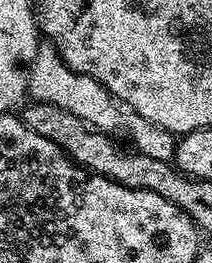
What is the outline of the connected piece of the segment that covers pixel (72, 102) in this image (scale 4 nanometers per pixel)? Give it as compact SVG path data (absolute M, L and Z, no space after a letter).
M43 42L39 45L27 73L27 91L32 101L61 106L61 110L69 110L69 114L77 114L77 118L84 120L92 129L116 134L115 132L127 132L131 128L132 138L139 140L138 151L144 152L149 158L174 161L176 133L166 132L163 128L150 124L145 118L132 112L128 104L120 102L108 88L101 86L101 82L80 72L74 72L59 57L59 52L50 43Z

